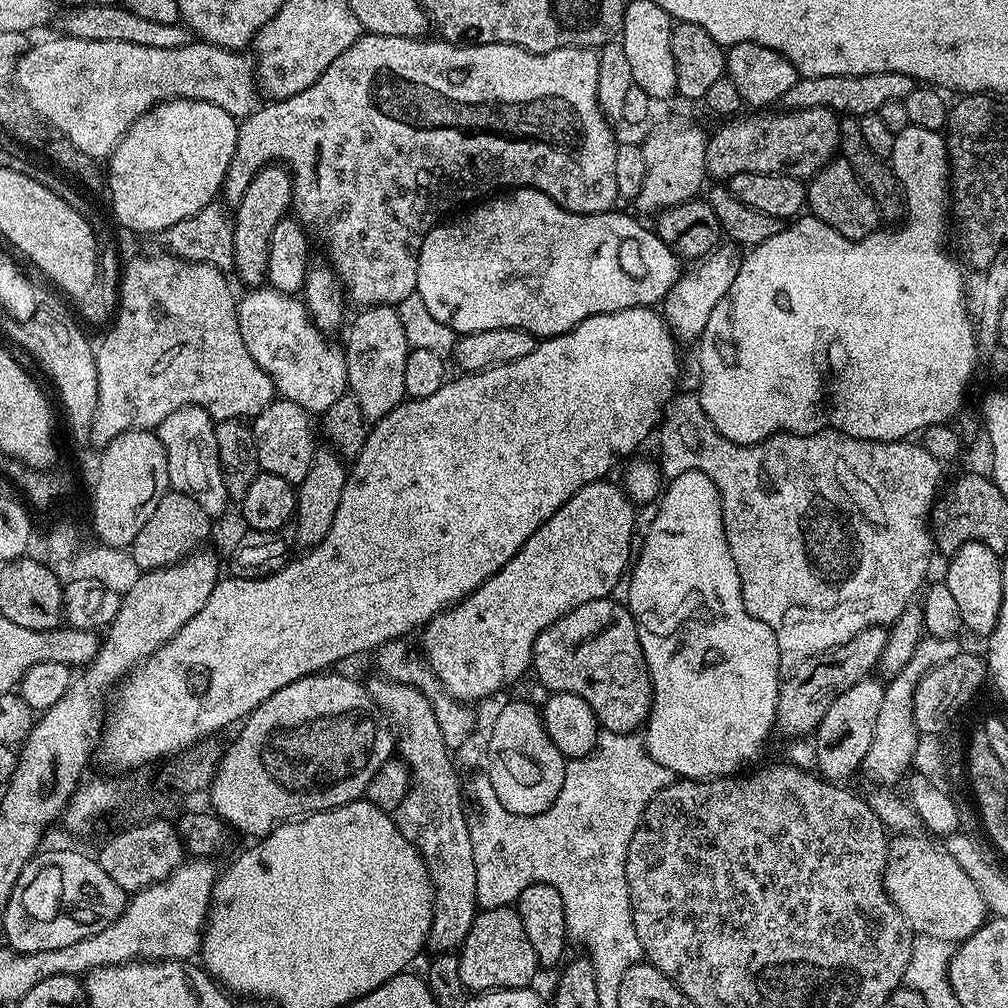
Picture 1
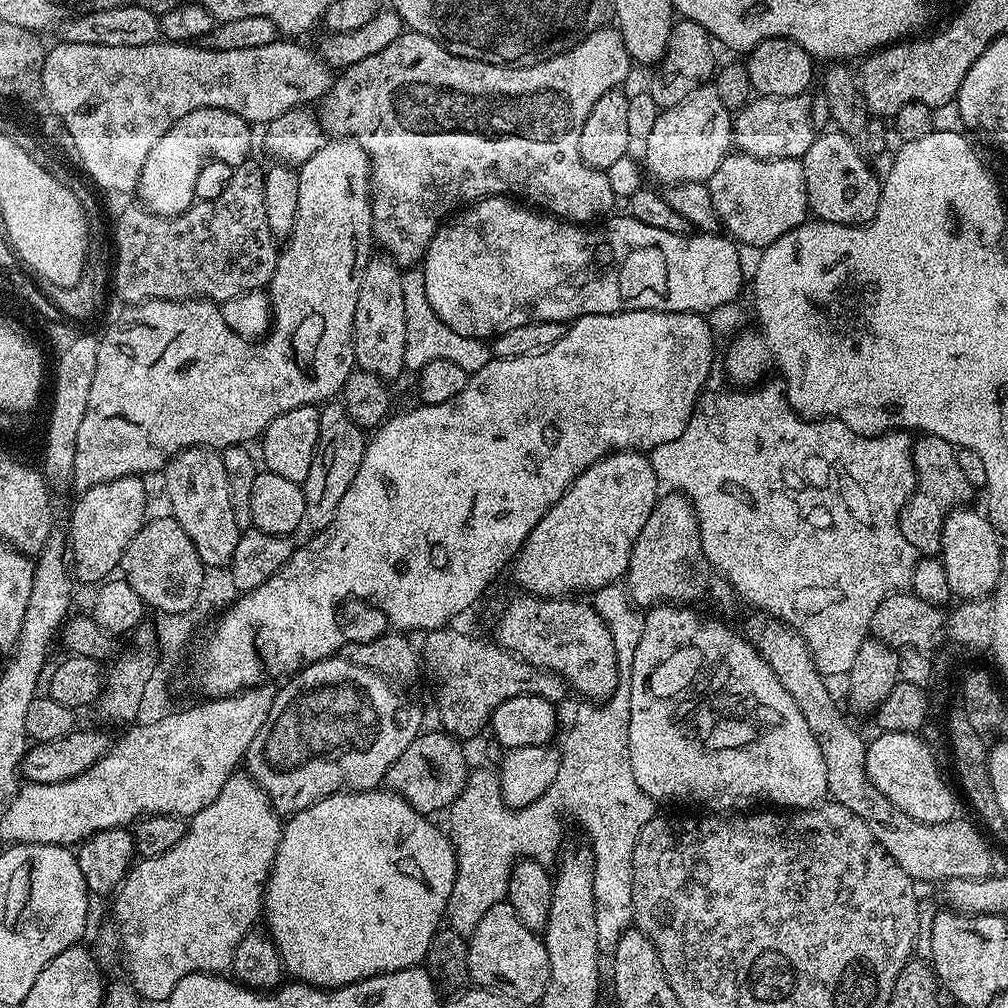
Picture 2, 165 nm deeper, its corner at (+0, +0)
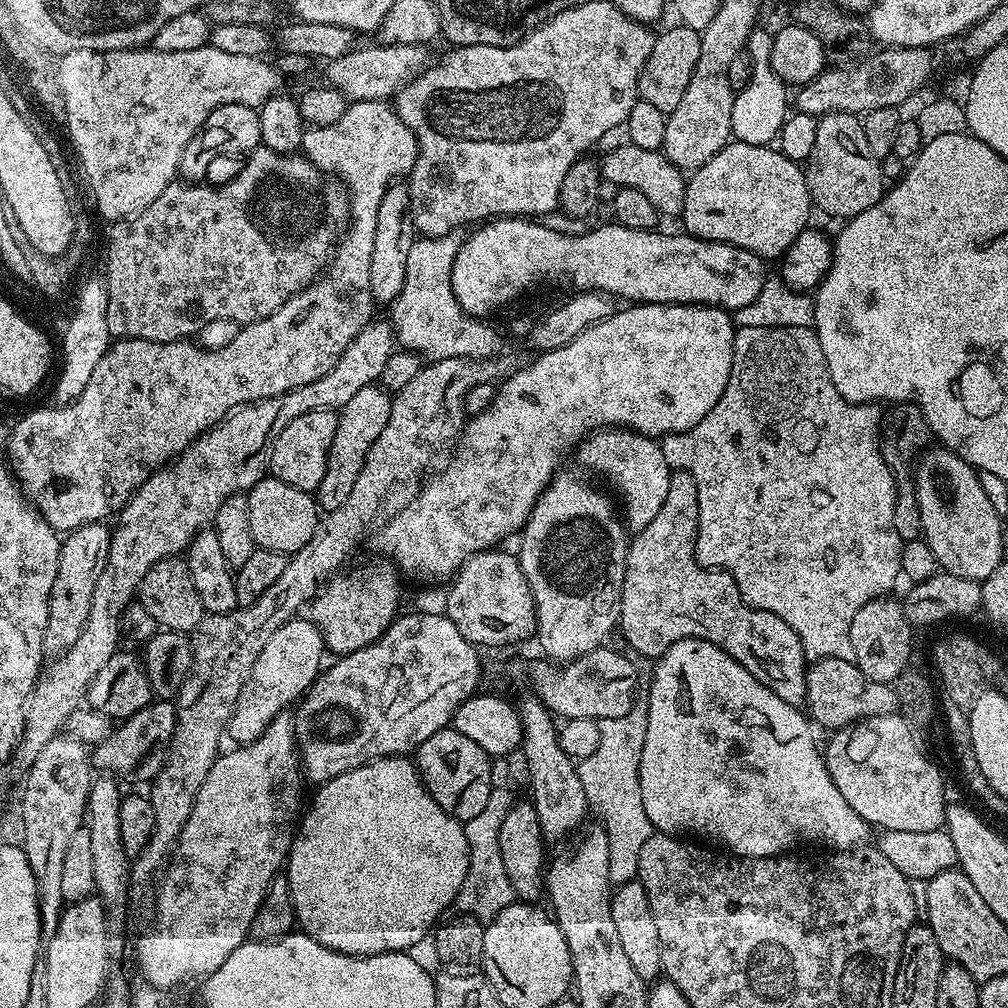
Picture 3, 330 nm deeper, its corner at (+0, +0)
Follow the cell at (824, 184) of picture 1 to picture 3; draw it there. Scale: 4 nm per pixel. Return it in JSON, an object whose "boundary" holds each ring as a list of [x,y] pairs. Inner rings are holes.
{"boundary":[[[832,112],[819,117],[814,148],[806,161],[808,193],[812,195],[813,205],[828,216],[843,218],[870,210],[886,191],[880,161],[881,157],[870,154],[861,117],[851,116],[849,112]]]}

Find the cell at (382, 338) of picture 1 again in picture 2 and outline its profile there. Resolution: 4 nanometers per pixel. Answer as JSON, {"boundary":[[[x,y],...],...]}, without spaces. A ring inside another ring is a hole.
{"boundary":[[[387,254],[373,255],[369,260],[358,290],[358,306],[354,310],[354,354],[356,368],[375,376],[383,376],[385,381],[405,371],[406,315],[402,296],[404,272]]]}

